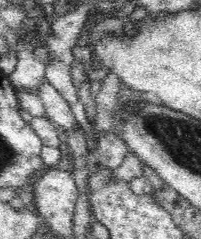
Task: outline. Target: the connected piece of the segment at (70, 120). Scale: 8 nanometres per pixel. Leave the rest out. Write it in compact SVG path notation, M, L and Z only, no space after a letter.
M43 80L38 92L38 96L43 100L46 113L55 124L61 126L66 133L73 133L80 130L80 125L72 109L59 91L55 90L46 80Z

